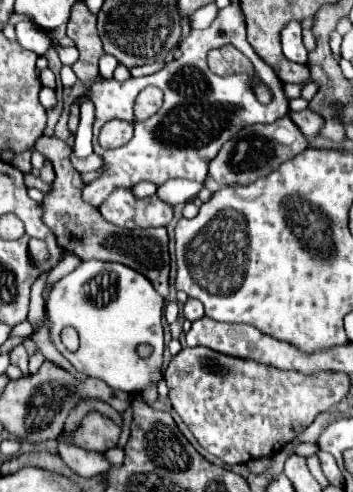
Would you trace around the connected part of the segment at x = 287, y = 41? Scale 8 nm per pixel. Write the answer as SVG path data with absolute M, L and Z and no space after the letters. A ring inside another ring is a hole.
M292 20L284 30L282 30L282 50L284 54L298 64L308 62L308 51L303 44L302 24Z

